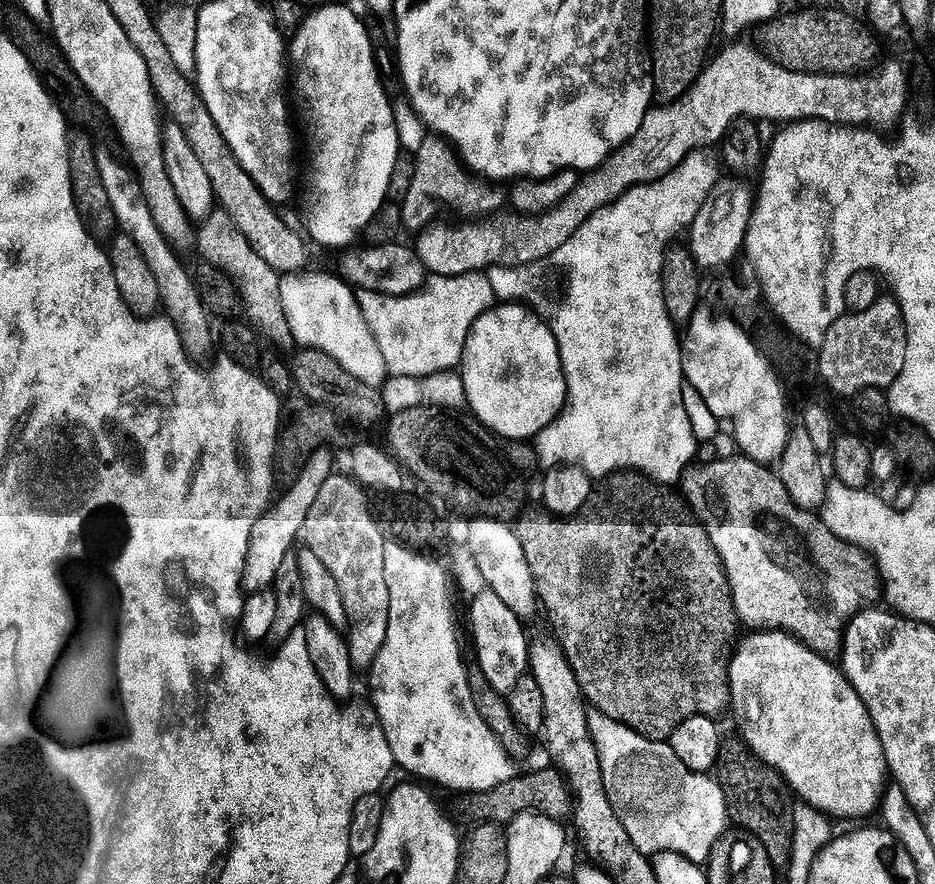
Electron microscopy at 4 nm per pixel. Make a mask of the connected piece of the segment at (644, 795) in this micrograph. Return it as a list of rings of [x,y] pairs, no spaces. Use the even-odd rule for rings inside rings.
[[[598,711],[589,715],[588,729],[600,749],[607,797],[635,848],[644,855],[660,853],[656,848],[656,836],[662,836],[664,840],[667,823],[694,822],[703,829],[703,819],[706,817],[704,808],[709,808],[712,802],[728,806],[728,797],[719,779],[707,773],[692,772],[682,765],[682,760],[674,754],[669,743],[647,740],[637,732],[630,731],[625,724],[614,722]],[[656,822],[665,822],[664,828],[658,830]]]

